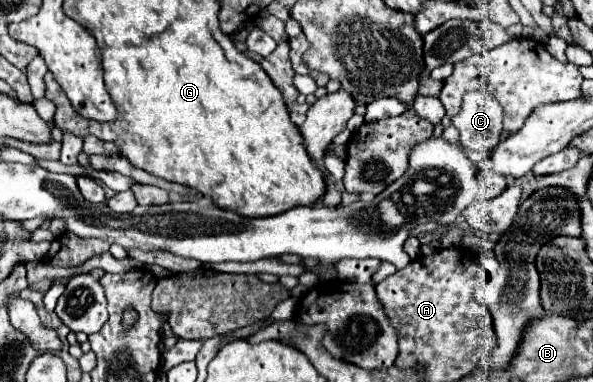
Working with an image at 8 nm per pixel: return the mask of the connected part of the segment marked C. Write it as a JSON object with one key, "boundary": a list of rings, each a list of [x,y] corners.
{"boundary":[[[469,91],[463,97],[461,111],[451,123],[459,129],[463,147],[471,151],[489,151],[499,143],[501,119],[503,109],[491,93]]]}

